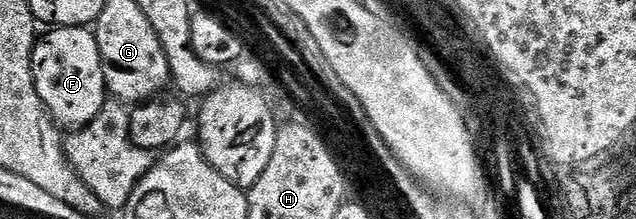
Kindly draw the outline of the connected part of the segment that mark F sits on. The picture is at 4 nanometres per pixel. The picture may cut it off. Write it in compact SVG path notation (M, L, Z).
M92 27L59 28L40 37L33 48L33 84L54 121L62 129L85 128L103 110L107 101L103 62L97 33Z

